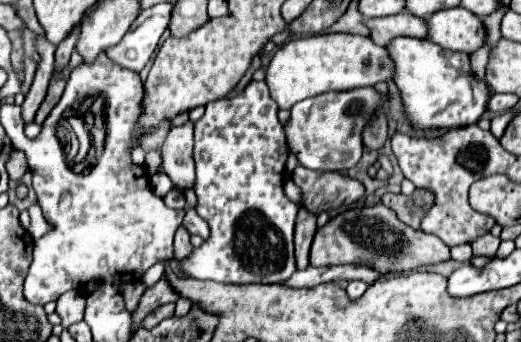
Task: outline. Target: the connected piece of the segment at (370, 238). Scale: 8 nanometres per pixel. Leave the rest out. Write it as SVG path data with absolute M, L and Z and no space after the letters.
M383 204L349 208L337 216L333 216L323 228L317 230L315 240L309 252L311 266L333 266L333 264L371 264L371 268L379 268L379 272L409 272L425 266L435 266L447 262L451 258L451 250L443 240L433 234L425 234L421 230L413 230L403 224L395 212L385 208Z

